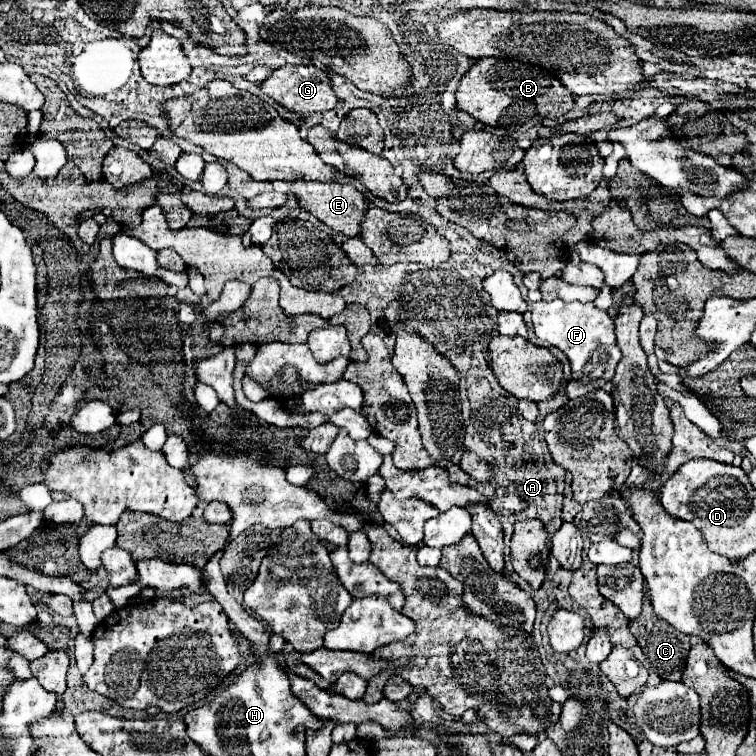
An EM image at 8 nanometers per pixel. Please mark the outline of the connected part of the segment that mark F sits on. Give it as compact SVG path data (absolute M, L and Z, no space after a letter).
M538 301L532 303L532 325L538 339L548 341L552 347L558 347L572 365L572 375L566 385L566 397L582 397L594 389L602 389L614 375L622 353L616 345L616 333L612 317L606 311L594 307L594 303L564 303L564 301Z

